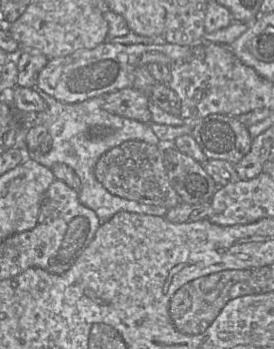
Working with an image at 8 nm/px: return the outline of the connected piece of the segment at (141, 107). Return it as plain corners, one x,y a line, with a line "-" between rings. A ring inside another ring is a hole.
126,87
96,97
100,107
112,114
138,120
143,123
152,122
149,109
149,97
133,88

